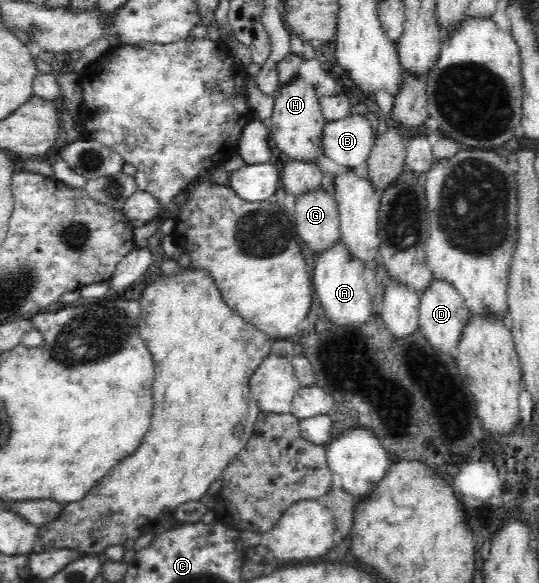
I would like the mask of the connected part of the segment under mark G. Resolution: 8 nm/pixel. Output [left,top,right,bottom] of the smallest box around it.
[292,189,340,255]

